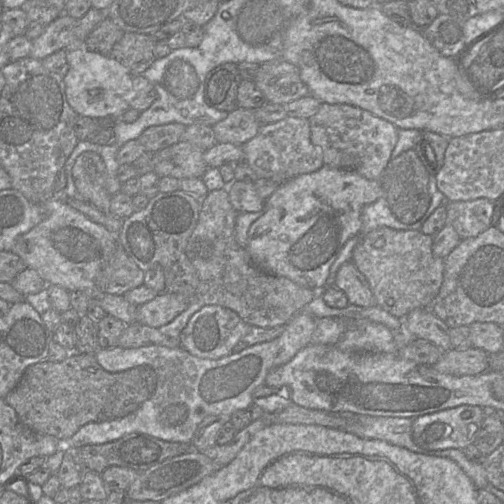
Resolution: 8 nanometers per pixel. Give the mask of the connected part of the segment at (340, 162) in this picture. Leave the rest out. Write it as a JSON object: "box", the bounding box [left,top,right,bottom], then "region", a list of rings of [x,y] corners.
{"box":[309,103,398,180],"region":[[[321,103],[309,122],[311,141],[321,150],[325,165],[352,170],[369,180],[379,180],[398,141],[394,124],[349,104]]]}

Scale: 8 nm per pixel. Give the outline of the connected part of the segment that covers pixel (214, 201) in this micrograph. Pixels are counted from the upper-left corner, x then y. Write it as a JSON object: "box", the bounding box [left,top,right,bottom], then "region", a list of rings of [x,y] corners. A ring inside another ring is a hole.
{"box":[185,188,320,328],"region":[[[226,188],[209,191],[200,203],[198,221],[185,248],[199,277],[195,299],[229,308],[250,326],[272,328],[285,326],[318,296],[320,291],[302,287],[287,277],[266,273],[251,262],[246,248],[236,241],[238,213],[230,203]]]}

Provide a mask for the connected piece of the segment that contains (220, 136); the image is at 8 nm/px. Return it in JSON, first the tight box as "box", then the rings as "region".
{"box":[212,107,260,146],"region":[[[240,107],[212,126],[217,143],[231,143],[239,146],[255,137],[260,127],[255,111]]]}

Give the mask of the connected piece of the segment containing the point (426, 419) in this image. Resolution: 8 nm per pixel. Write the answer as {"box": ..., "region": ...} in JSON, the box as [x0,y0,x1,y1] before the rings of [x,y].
{"box":[412,405,486,451],"region":[[[461,405],[413,420],[412,438],[427,451],[460,449],[472,444],[486,410],[479,406]]]}

